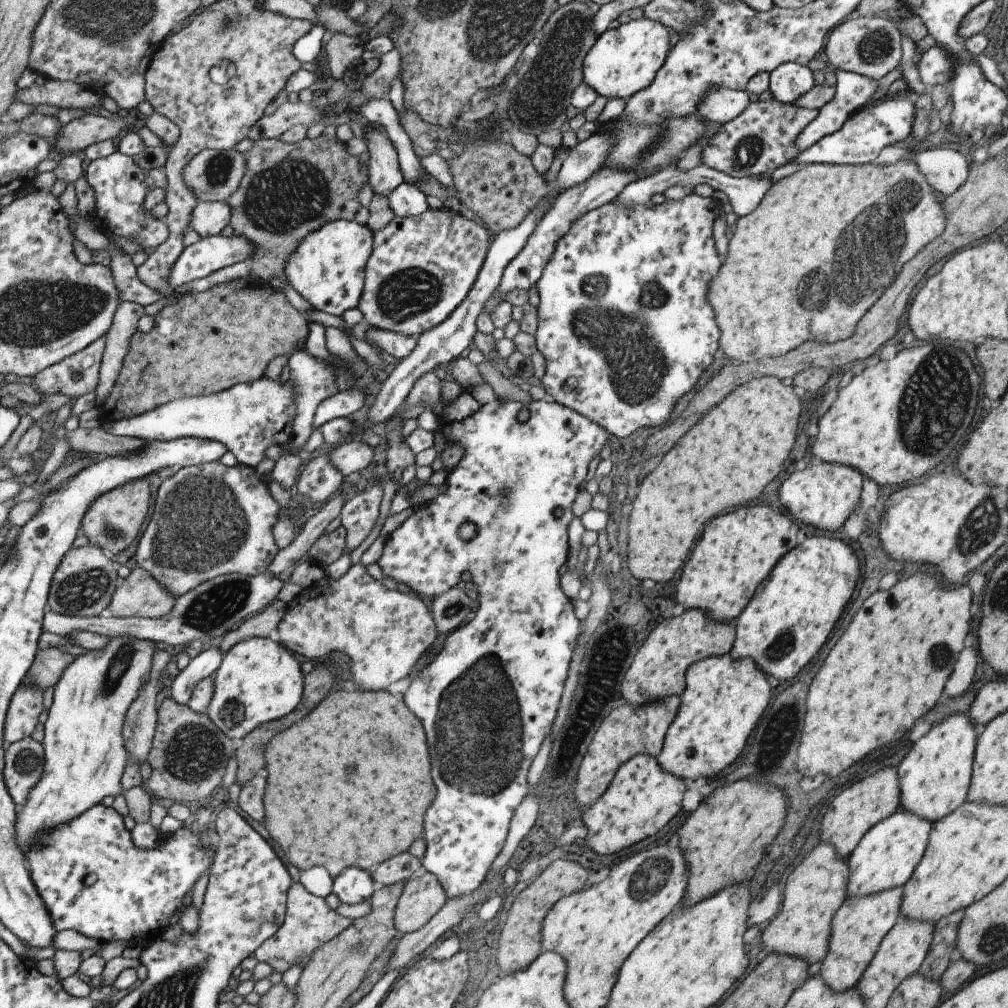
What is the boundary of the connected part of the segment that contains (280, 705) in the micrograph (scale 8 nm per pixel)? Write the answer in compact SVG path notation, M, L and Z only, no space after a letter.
M253 637L226 650L212 679L212 695L205 710L225 736L243 738L255 727L290 713L302 695L300 664L273 637Z

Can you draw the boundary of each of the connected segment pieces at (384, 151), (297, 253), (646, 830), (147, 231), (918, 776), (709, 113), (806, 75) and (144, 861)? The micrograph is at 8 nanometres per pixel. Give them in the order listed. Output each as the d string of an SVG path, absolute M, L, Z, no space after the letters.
M370 125L365 128L365 139L369 154L366 180L373 193L385 197L403 182L395 147L385 131L371 128Z
M337 219L326 222L317 230L306 234L288 256L284 264L284 278L311 309L317 309L325 314L340 317L345 310L356 308L364 281L364 268L371 254L372 230L365 224L355 221Z
M635 755L628 761L625 761L615 771L614 777L607 785L604 793L593 803L588 806L581 818L581 824L586 828L584 841L595 854L607 856L615 854L627 846L633 846L655 832L659 832L681 808L681 798L685 792L686 782L683 784L679 777L665 773L657 766L657 761L651 755Z
M115 150L106 157L87 162L83 171L94 194L94 210L90 219L101 232L107 236L133 236L144 253L167 240L168 226L163 219L153 220L150 210L141 212L139 209L149 188L145 182L145 172L132 162L131 157Z
M961 710L933 726L913 743L896 767L899 787L897 810L935 823L963 804L970 785L972 756L978 732L979 729L970 721L966 711Z
M711 89L696 108L697 118L707 122L731 120L749 102L747 92L728 89Z
M789 61L768 73L768 90L774 99L782 103L794 103L811 88L813 76L805 65Z
M99 802L64 825L47 829L40 841L35 841L26 850L24 856L31 882L55 931L75 930L76 933L94 938L101 944L125 940L126 946L146 947L155 934L163 932L169 926L166 922L185 908L197 877L208 872L214 850L207 846L201 848L193 827L181 827L153 850L136 850L131 843L129 825L112 807Z

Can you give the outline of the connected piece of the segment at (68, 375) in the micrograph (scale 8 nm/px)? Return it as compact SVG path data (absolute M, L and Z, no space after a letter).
M103 333L83 350L44 368L32 376L38 392L44 395L76 396L91 392L98 381L98 366L106 343Z

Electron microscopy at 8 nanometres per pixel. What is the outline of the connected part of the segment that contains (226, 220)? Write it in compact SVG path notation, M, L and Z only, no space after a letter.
M201 201L193 207L188 227L203 237L219 235L230 224L230 208L225 201Z

